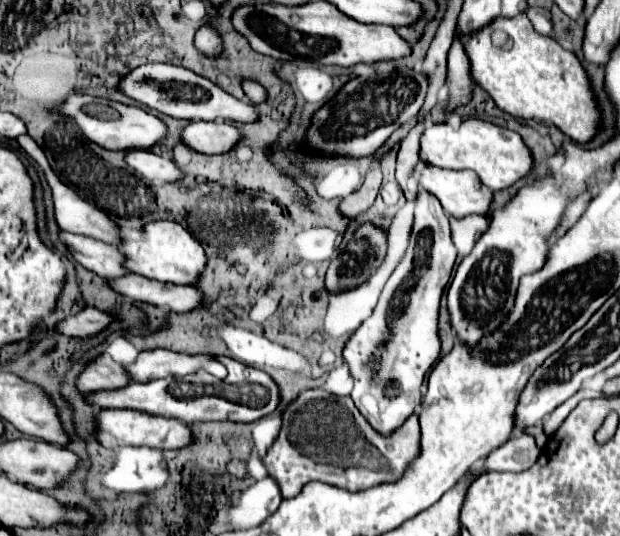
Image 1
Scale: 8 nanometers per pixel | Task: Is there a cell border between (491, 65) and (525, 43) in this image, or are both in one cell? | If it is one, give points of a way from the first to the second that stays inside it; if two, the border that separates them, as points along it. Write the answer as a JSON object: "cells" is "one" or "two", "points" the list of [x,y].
{"cells":"one","points":[[514,64]]}

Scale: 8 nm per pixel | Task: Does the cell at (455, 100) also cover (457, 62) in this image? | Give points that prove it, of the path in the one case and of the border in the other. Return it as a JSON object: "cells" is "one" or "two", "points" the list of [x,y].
{"cells":"one","points":[[457,81]]}

